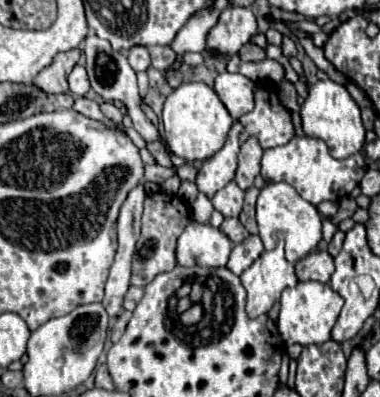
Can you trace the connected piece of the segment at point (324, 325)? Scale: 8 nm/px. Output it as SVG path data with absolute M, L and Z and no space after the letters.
M300 281L292 289L282 291L280 299L280 317L278 317L278 331L282 335L282 341L286 345L312 345L312 343L324 343L330 341L330 331L338 319L338 311L342 309L344 299L332 291L328 283L320 281Z

